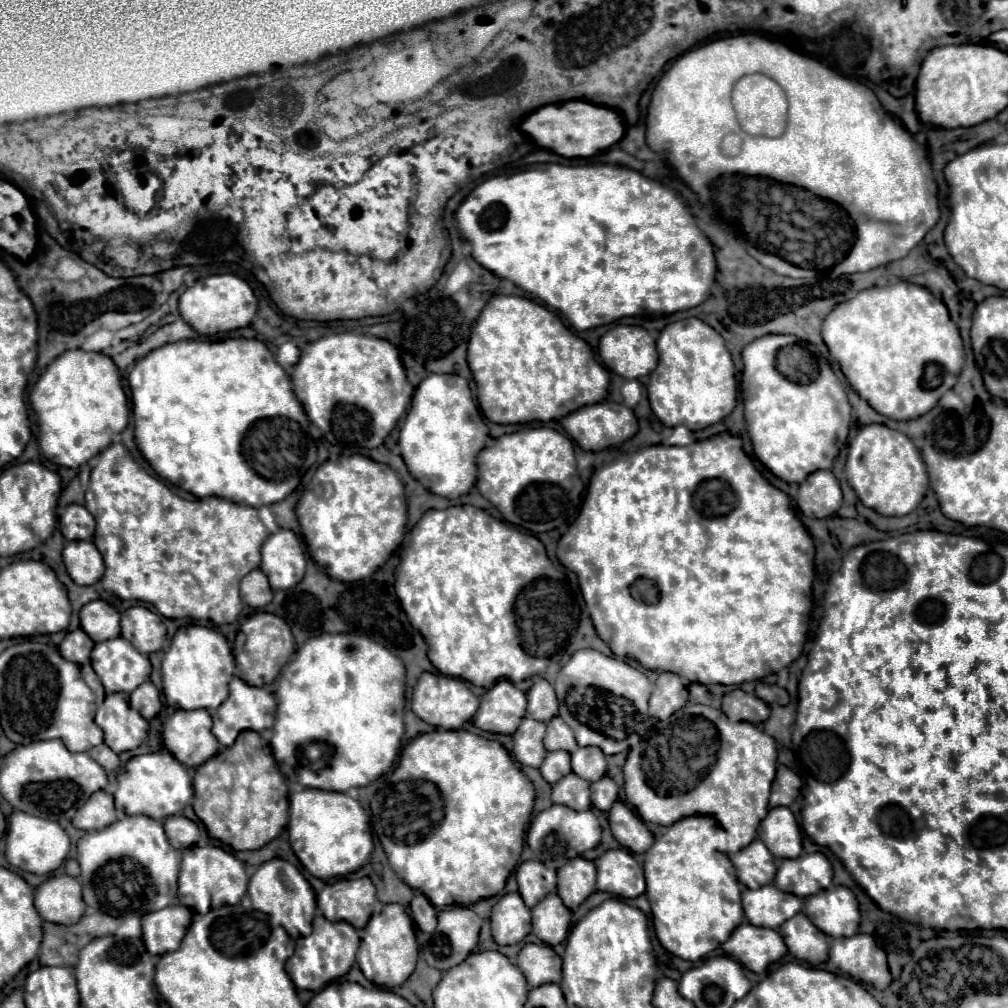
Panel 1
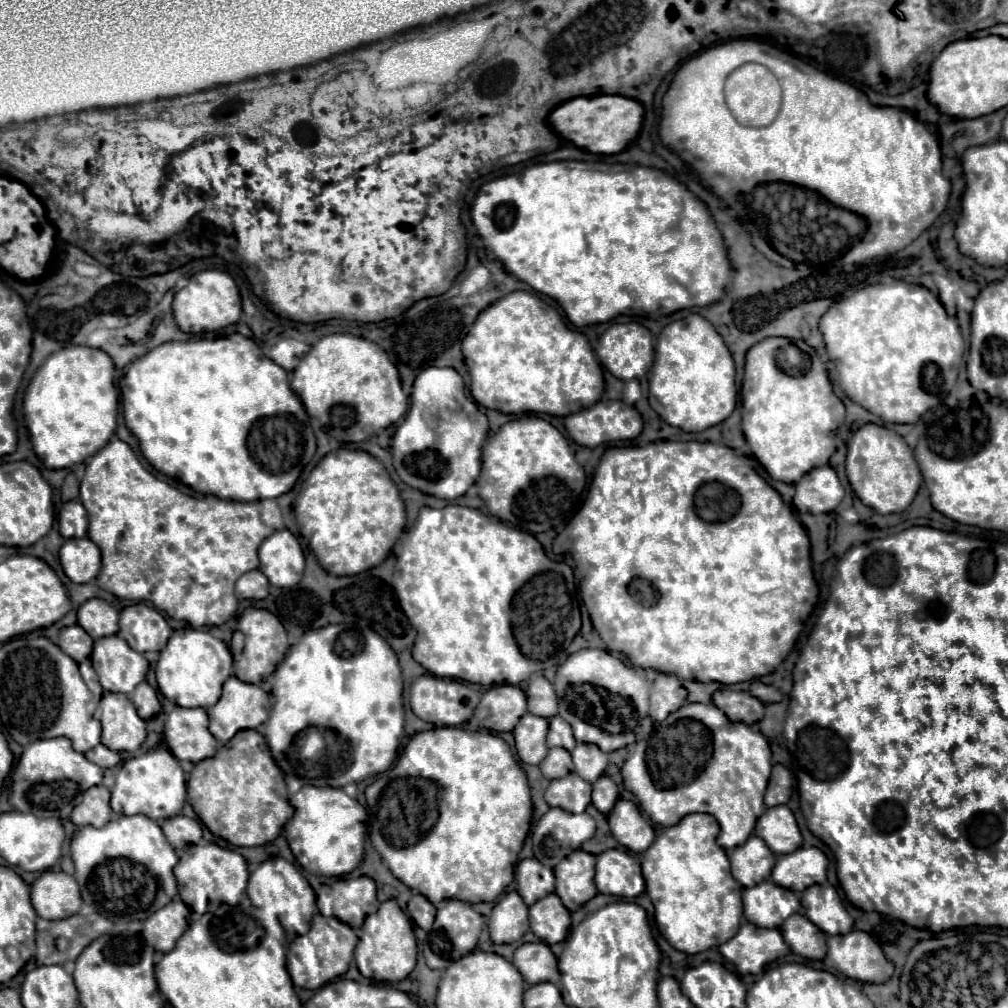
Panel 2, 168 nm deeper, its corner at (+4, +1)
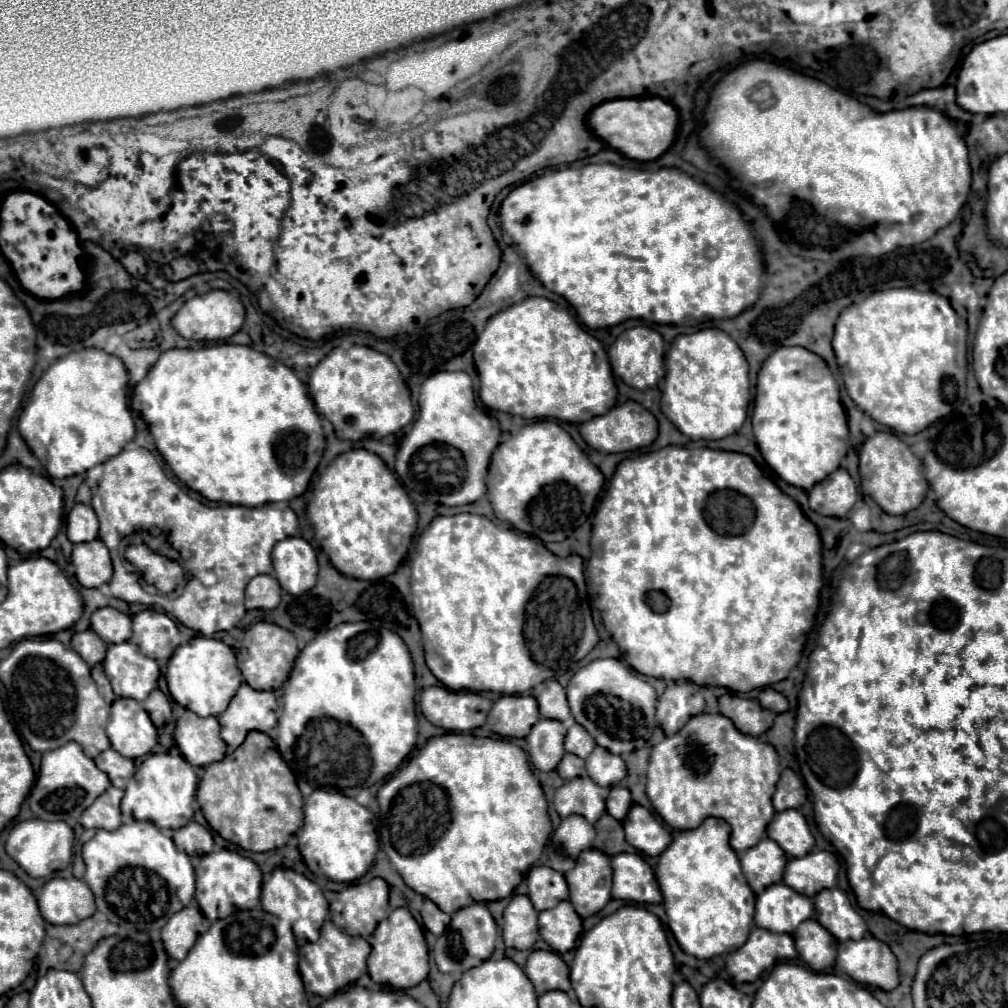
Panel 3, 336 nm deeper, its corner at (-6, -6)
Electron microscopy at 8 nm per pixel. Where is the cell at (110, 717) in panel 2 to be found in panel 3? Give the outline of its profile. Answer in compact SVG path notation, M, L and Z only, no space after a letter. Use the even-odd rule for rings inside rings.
M117 698L111 704L107 736L111 748L125 758L145 756L157 744L157 730L149 714L141 702L131 698Z

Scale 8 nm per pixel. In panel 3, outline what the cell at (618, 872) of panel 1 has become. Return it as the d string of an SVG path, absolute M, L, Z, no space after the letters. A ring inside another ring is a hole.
M615 854L611 866L613 898L633 900L639 904L659 904L663 900L663 896L659 894L659 882L655 882L655 874L641 854Z

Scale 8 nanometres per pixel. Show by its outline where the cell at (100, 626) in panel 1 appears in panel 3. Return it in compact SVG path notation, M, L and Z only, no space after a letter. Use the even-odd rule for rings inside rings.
M99 608L91 616L91 630L95 630L107 644L127 642L131 638L131 616L115 608Z

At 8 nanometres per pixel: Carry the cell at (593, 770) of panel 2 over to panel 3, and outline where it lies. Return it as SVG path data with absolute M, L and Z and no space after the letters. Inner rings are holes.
M595 746L587 762L587 774L599 784L599 786L615 786L627 776L627 766L621 756L611 754L609 750Z

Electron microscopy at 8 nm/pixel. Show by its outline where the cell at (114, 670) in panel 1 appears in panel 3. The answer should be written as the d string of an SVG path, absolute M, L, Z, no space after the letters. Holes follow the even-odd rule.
M133 642L111 644L107 658L103 660L103 668L113 686L113 692L121 698L145 700L147 694L157 688L157 662L143 656Z

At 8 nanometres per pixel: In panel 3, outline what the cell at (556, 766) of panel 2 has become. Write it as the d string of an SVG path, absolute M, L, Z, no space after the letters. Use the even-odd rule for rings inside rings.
M565 754L563 760L557 766L557 772L561 778L569 780L569 778L577 778L585 774L585 760L575 756L575 754Z

